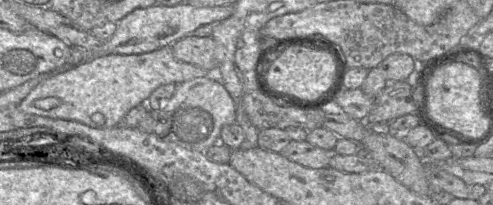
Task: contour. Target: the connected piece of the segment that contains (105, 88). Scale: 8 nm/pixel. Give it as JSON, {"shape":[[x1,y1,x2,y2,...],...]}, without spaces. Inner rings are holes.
{"shape":[[171,46,135,55,108,54,56,73,39,83,18,105,19,110,54,119,73,120,93,128,110,128,125,117,133,107,146,103,150,94,165,84,182,82,208,75,201,67,177,60],[47,97,60,100,60,105,49,110,35,106,35,101]]}

